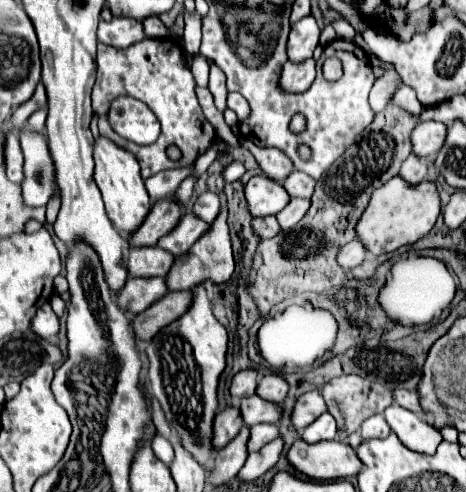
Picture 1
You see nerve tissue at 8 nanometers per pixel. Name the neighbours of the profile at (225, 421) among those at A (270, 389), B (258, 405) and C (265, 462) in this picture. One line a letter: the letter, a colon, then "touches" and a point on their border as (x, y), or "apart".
A: apart
B: touches (241, 416)
C: apart

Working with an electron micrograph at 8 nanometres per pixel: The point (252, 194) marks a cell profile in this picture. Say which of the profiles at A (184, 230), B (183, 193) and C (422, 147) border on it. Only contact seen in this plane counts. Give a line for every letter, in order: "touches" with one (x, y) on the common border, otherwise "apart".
A: apart
B: apart
C: apart

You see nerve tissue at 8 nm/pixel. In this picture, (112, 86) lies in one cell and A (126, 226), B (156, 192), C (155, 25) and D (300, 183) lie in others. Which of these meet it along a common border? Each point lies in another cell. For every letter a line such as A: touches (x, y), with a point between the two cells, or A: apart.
A: touches (127, 151)
B: touches (168, 169)
C: touches (160, 36)
D: apart

